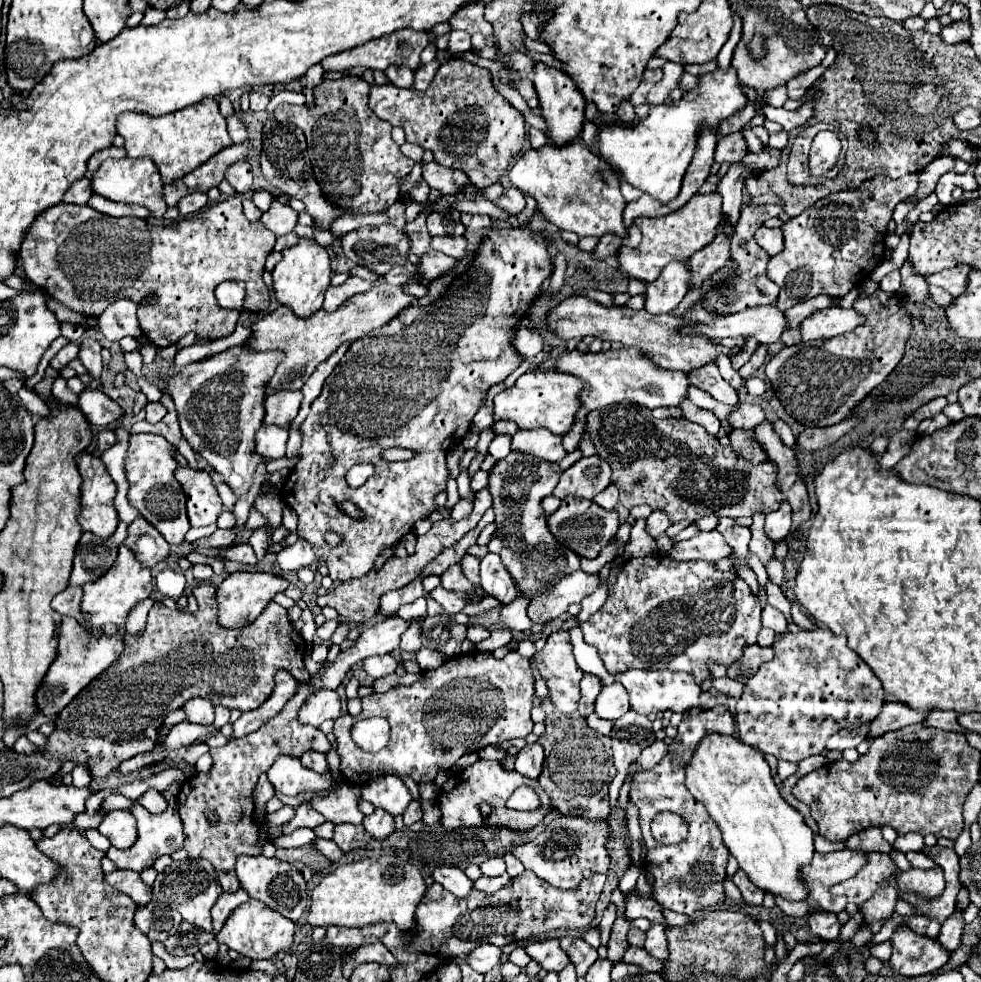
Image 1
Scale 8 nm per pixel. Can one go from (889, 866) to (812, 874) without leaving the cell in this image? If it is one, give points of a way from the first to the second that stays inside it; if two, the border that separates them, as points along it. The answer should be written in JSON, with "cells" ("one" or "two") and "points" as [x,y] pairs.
{"cells":"two","points":[[831,889],[835,885],[845,882],[847,879],[852,879],[855,875],[857,875],[857,873],[866,865],[867,856],[869,853]]}

